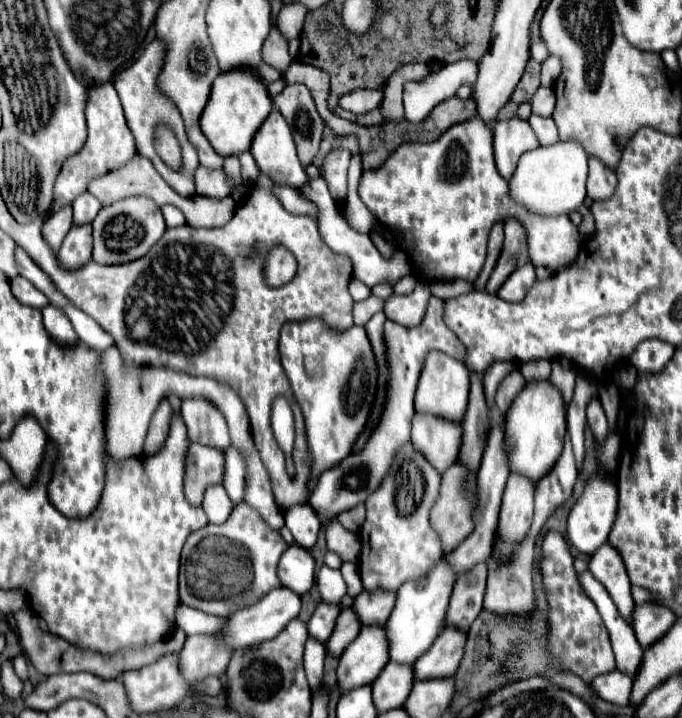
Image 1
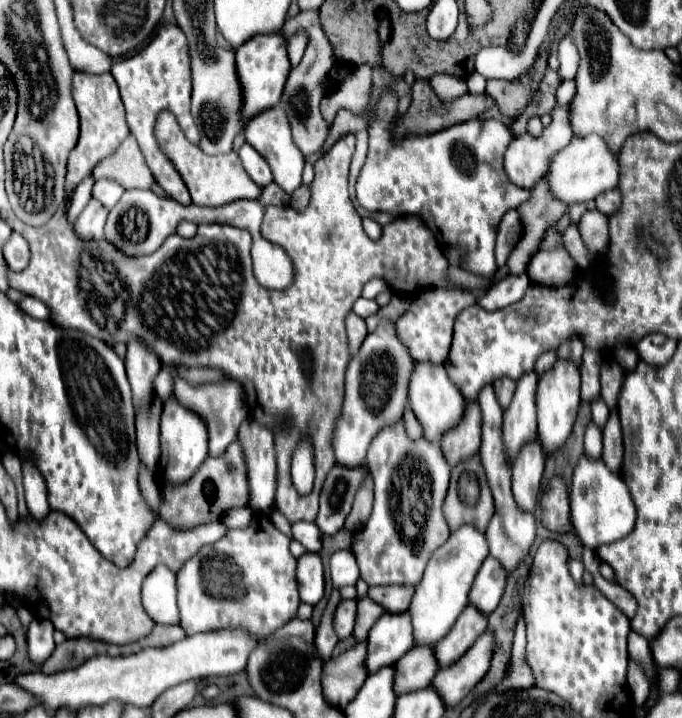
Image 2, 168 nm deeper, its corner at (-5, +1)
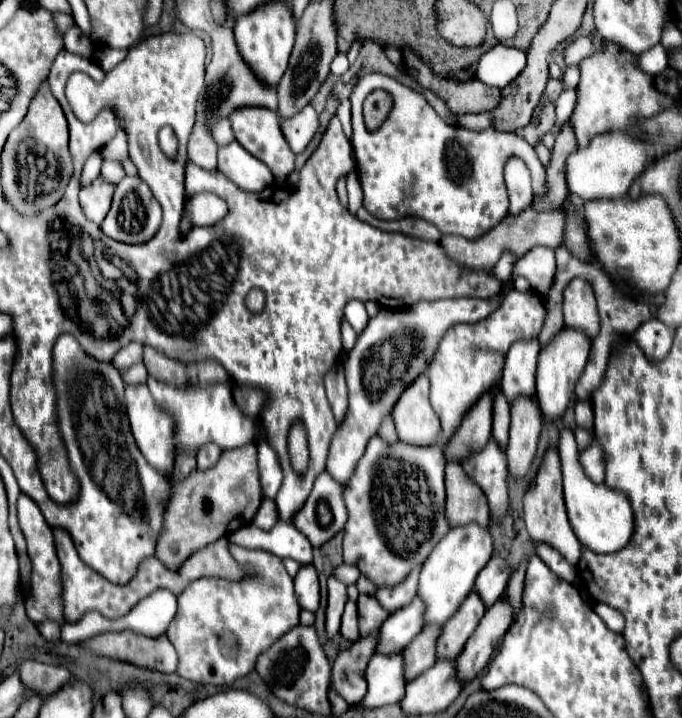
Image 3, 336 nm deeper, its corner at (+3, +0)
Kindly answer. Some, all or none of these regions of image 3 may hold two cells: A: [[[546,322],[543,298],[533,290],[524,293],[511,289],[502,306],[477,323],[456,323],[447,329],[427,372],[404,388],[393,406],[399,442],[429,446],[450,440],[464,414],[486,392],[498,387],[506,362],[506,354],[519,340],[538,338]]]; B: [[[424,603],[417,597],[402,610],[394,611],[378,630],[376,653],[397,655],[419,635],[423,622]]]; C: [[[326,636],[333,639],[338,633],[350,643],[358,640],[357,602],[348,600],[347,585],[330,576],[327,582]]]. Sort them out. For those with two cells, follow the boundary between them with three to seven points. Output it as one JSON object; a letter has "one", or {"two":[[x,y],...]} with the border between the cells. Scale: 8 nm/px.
{"A":{"two":[[426,373],[430,378],[429,403],[439,419],[442,440]]},"B":"one","C":{"two":[[347,599],[340,618],[339,632]]}}

